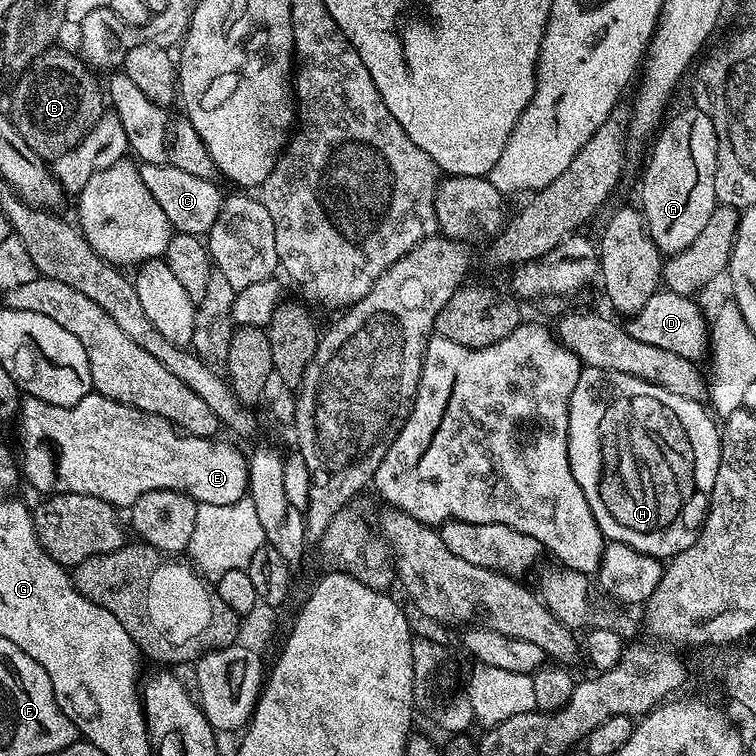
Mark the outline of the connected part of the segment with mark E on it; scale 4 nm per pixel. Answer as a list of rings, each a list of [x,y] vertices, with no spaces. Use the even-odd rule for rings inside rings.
[[[90,394],[86,398],[82,398],[80,401],[78,401],[74,406],[54,406],[50,402],[42,402],[38,398],[28,396],[27,399],[25,399],[20,406],[20,411],[18,413],[18,425],[19,424],[20,456],[18,452],[18,460],[19,463],[22,465],[23,479],[25,481],[29,480],[29,482],[32,483],[38,491],[48,492],[44,494],[59,494],[61,492],[69,492],[70,494],[86,494],[90,498],[102,498],[102,502],[106,502],[107,504],[112,505],[112,507],[117,510],[128,510],[131,509],[131,506],[134,502],[138,502],[138,498],[142,498],[142,494],[146,494],[150,490],[174,490],[175,492],[185,492],[185,494],[187,494],[187,496],[190,497],[192,500],[196,501],[197,504],[209,504],[210,506],[230,506],[234,502],[238,502],[239,500],[245,499],[246,493],[248,491],[248,461],[246,459],[245,453],[240,453],[234,445],[227,444],[226,441],[220,440],[221,438],[209,438],[207,436],[189,436],[187,434],[182,434],[181,429],[177,428],[175,424],[172,424],[166,418],[162,418],[161,416],[155,416],[154,414],[150,414],[149,412],[143,412],[142,410],[138,410],[137,408],[131,408],[130,406],[126,406],[122,402],[118,402],[117,400],[111,400],[110,398],[106,398],[105,396],[99,394]]]

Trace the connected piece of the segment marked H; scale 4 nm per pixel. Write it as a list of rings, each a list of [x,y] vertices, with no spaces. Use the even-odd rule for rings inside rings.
[[[581,367],[580,377],[574,386],[574,394],[570,394],[568,399],[568,457],[570,458],[570,470],[574,474],[574,482],[582,490],[594,518],[598,522],[600,532],[604,535],[605,541],[614,544],[625,544],[647,556],[657,558],[671,558],[678,555],[682,550],[686,550],[692,545],[694,539],[694,524],[692,528],[692,504],[684,500],[680,504],[680,512],[672,516],[672,492],[676,496],[688,496],[692,488],[688,485],[688,479],[692,476],[692,484],[704,495],[704,498],[711,497],[714,490],[714,478],[718,474],[720,465],[720,433],[717,421],[710,415],[709,409],[699,400],[682,398],[682,394],[670,394],[662,386],[652,384],[642,378],[634,378],[630,374],[621,372],[607,372],[601,368]]]

